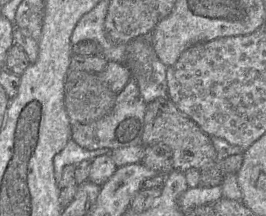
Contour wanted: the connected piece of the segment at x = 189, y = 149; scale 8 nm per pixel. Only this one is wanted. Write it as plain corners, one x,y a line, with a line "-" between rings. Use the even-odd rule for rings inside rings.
168,97
147,104
144,117
142,145
165,144
172,152
173,168
182,172
190,168
202,169
217,161
217,153
210,136
187,115
182,113

